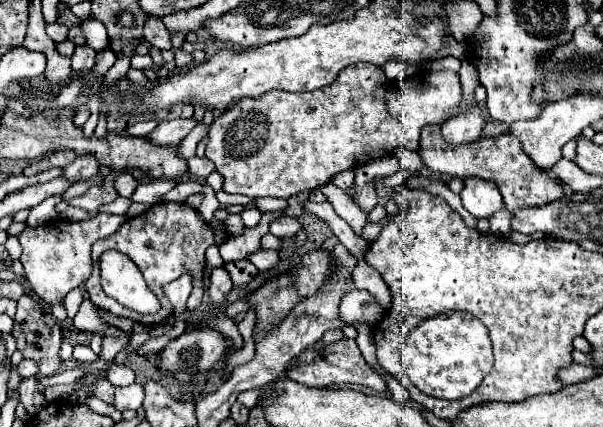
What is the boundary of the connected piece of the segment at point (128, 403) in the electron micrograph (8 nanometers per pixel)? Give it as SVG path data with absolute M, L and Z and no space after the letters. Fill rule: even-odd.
M139 383L129 387L115 387L115 407L119 411L125 409L139 409L143 403L143 387Z

